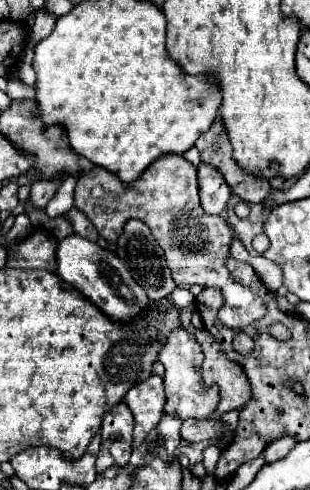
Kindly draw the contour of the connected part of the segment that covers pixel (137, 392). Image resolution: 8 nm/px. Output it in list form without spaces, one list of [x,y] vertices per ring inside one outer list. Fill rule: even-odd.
[[[148,377],[144,383],[138,383],[128,391],[124,397],[128,407],[134,413],[136,427],[134,427],[134,447],[140,447],[148,433],[156,429],[160,417],[162,417],[162,407],[166,403],[166,393],[164,393],[164,381],[162,377]]]

